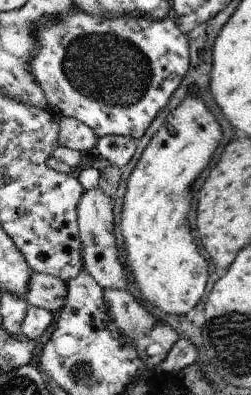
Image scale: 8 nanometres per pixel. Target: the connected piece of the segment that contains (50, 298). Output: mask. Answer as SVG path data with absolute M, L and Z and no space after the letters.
M33 273L28 295L24 298L29 306L44 308L55 314L64 307L68 298L68 282L45 273Z

